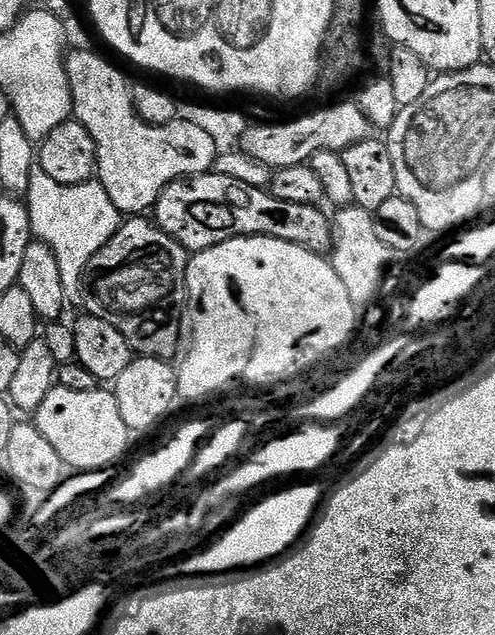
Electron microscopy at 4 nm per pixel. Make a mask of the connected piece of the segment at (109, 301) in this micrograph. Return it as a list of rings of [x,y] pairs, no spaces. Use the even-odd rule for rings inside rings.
[[[136,215],[131,219],[125,220],[121,224],[120,230],[110,239],[110,243],[106,243],[106,247],[102,247],[102,251],[98,251],[98,255],[94,255],[94,259],[90,259],[90,263],[84,272],[84,291],[82,294],[82,305],[85,305],[87,316],[97,317],[98,319],[106,319],[106,323],[110,323],[110,327],[118,327],[118,331],[122,331],[122,335],[132,345],[133,350],[137,354],[146,357],[162,357],[172,359],[181,352],[182,349],[182,310],[186,304],[186,282],[188,279],[188,262],[190,254],[188,250],[181,247],[174,238],[166,235],[157,226],[155,220],[145,219],[143,216]]]

